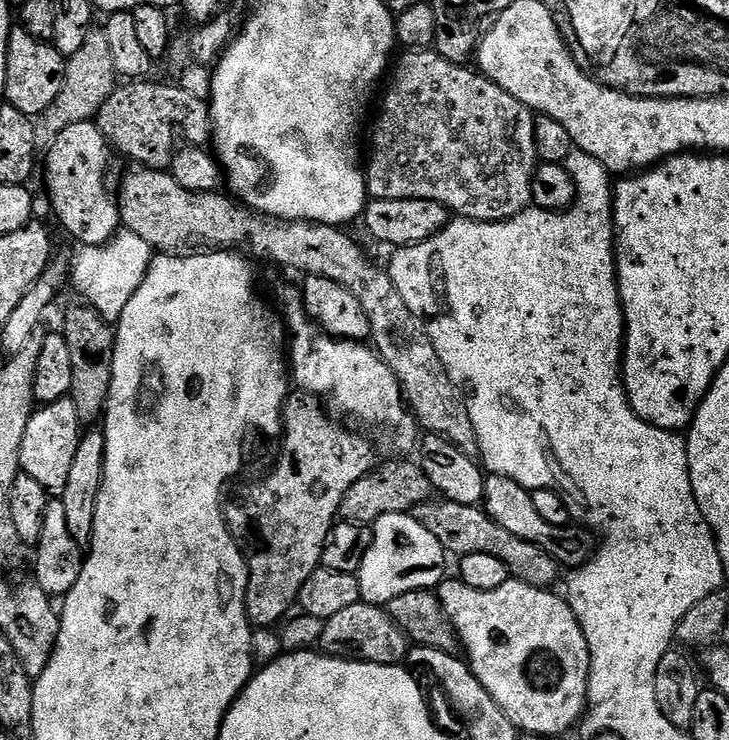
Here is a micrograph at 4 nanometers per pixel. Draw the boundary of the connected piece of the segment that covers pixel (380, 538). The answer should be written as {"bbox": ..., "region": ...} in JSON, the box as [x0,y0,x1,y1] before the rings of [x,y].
{"bbox":[360,512,432,604],"region":[[[406,512],[386,514],[371,525],[372,541],[366,558],[362,558],[360,577],[360,598],[365,604],[377,603],[379,599],[387,602],[414,590],[425,590],[428,584],[428,563],[432,560],[432,548],[426,526],[422,526]]]}

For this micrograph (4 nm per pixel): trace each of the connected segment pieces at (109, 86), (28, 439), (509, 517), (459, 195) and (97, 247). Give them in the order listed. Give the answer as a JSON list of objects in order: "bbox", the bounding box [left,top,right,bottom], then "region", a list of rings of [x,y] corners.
[{"bbox":[35,30,118,150],"region":[[[103,30],[92,31],[86,38],[86,43],[79,48],[78,54],[67,57],[67,61],[62,94],[58,94],[54,106],[50,106],[42,115],[35,117],[36,146],[40,150],[47,150],[54,142],[54,138],[62,134],[62,130],[78,126],[78,122],[95,121],[106,98],[110,98],[110,94],[118,86],[110,42]]]},{"bbox":[21,399,82,498],"region":[[[72,399],[55,400],[37,407],[26,426],[26,435],[22,437],[21,472],[35,478],[48,491],[49,497],[59,498],[66,490],[70,465],[74,463],[74,454],[78,454],[81,435],[82,425]]]},{"bbox":[482,475,598,570],"region":[[[489,475],[484,481],[482,507],[490,519],[498,522],[498,526],[502,526],[502,530],[510,530],[514,538],[522,538],[546,550],[555,558],[556,563],[565,569],[575,570],[587,564],[598,547],[597,537],[583,526],[569,526],[568,524],[550,526],[550,522],[538,518],[538,510],[534,510],[532,492],[523,488],[518,482],[514,482],[514,478]]]},{"bbox":[366,50,538,220],"region":[[[408,50],[403,53],[400,65],[391,73],[392,85],[384,96],[384,105],[380,108],[380,117],[376,120],[376,129],[372,132],[372,157],[366,163],[366,179],[368,194],[372,200],[433,200],[446,206],[449,213],[465,220],[508,220],[515,216],[518,205],[515,204],[516,192],[531,189],[532,173],[538,163],[534,146],[534,122],[536,116],[533,109],[527,108],[518,98],[514,98],[506,90],[498,87],[493,80],[473,70],[471,67],[451,64],[440,57],[435,50]]]},{"bbox":[70,230,154,322],"region":[[[121,230],[106,244],[90,244],[79,249],[80,253],[70,264],[70,284],[81,292],[83,303],[92,308],[109,322],[120,319],[122,310],[126,310],[126,302],[134,298],[134,290],[142,286],[142,278],[146,278],[148,268],[152,265],[154,249],[138,234]]]}]

